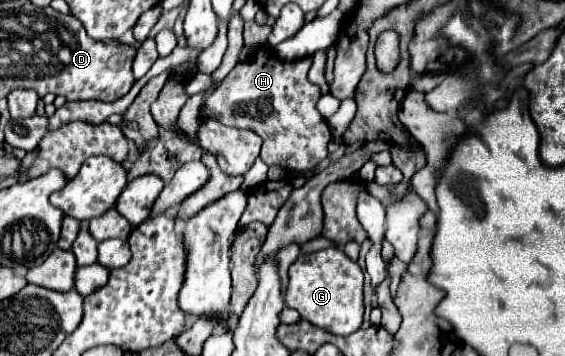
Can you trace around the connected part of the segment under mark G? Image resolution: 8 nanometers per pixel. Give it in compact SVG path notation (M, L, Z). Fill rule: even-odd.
M328 247L316 253L300 255L290 265L288 277L290 281L284 301L290 309L296 309L302 319L342 337L360 329L364 315L364 305L362 305L364 275L358 263L348 259L344 251L336 247Z

